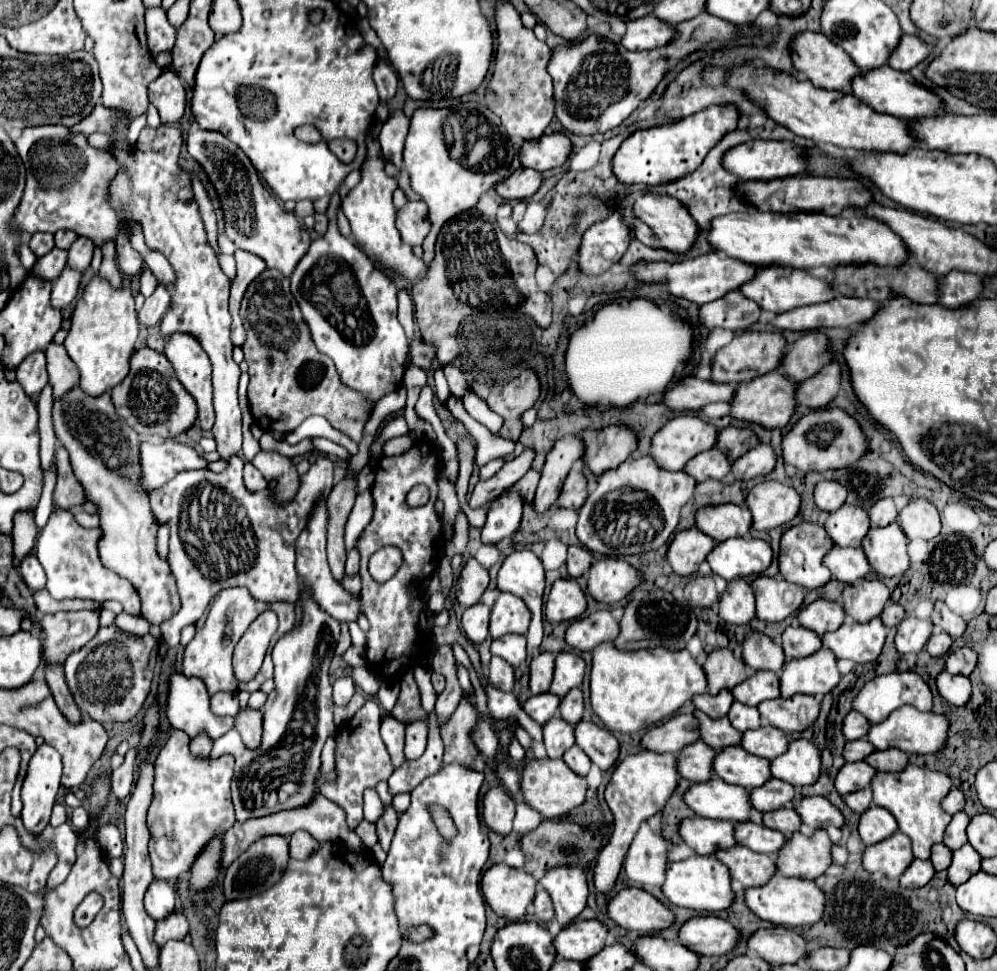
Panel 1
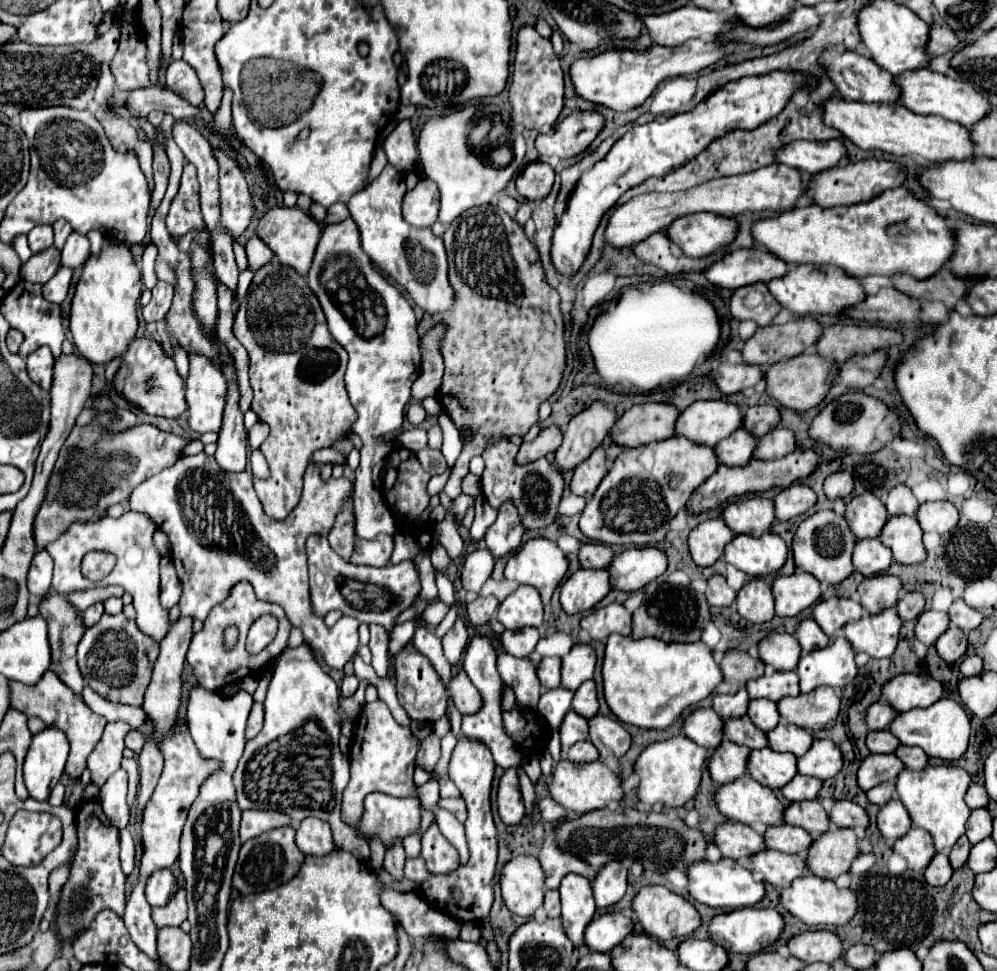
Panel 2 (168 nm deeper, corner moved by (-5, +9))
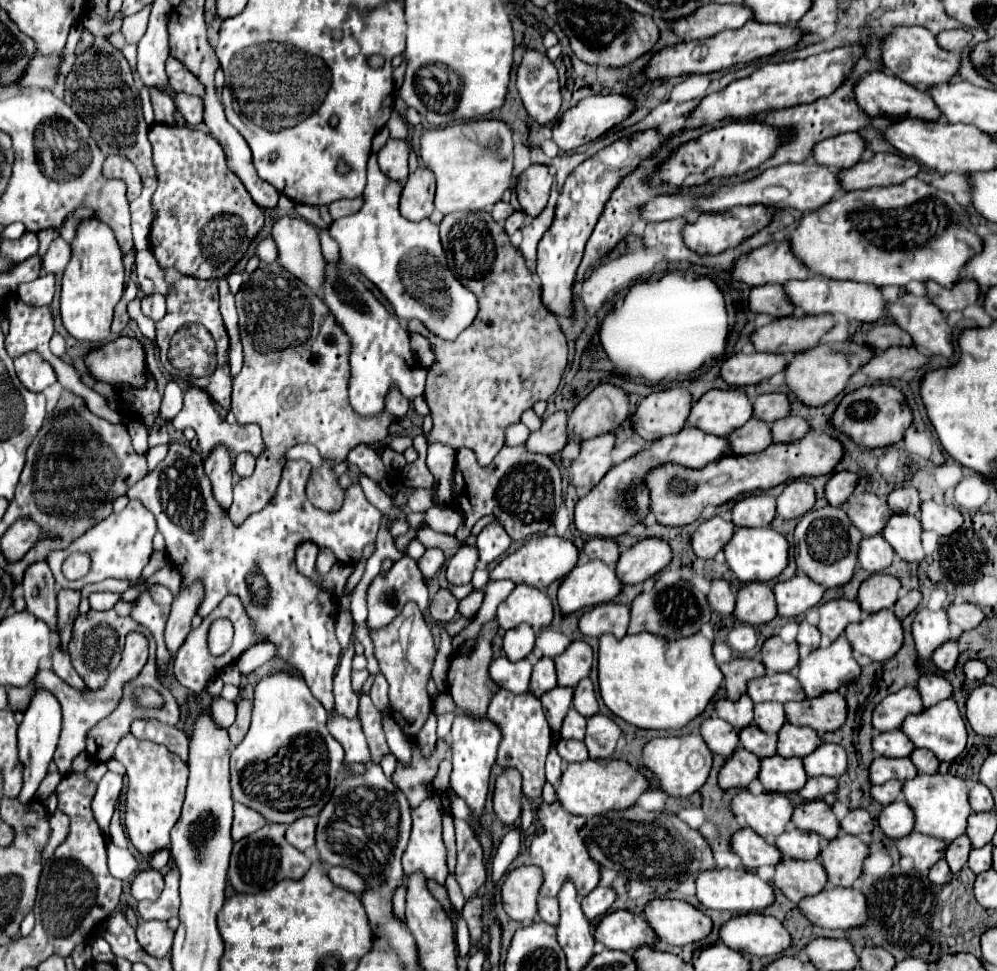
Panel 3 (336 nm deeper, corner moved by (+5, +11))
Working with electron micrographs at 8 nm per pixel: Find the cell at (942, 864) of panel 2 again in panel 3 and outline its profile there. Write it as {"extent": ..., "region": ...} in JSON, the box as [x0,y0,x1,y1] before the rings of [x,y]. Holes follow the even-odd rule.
{"extent":[928,859,954,885],"region":[[[942,859],[940,863],[936,863],[936,865],[930,869],[930,873],[928,873],[928,879],[932,879],[932,883],[936,883],[936,885],[950,883],[952,877],[954,877],[954,875],[952,875],[952,871],[950,871],[946,859]]]}

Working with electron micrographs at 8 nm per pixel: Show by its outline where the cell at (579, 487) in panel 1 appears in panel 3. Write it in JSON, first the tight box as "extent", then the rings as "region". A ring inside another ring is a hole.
{"extent":[572,435,616,487],"region":[[[600,435],[588,441],[582,441],[580,457],[572,461],[572,483],[574,487],[594,487],[614,465],[610,451],[614,449],[616,435]]]}

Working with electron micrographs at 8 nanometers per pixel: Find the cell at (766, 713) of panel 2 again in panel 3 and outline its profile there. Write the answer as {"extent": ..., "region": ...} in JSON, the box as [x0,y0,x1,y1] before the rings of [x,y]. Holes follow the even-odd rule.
{"extent":[754,703,786,733],"region":[[[780,703],[754,705],[754,723],[764,733],[778,733],[786,723],[784,705],[780,705]]]}

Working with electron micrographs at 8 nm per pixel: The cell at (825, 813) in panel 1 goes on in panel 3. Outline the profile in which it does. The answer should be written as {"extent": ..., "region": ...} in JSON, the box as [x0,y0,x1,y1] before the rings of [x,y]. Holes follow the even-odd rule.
{"extent":[840,809,874,835],"region":[[[854,809],[846,815],[846,819],[840,821],[840,827],[844,833],[850,833],[850,835],[860,835],[860,833],[872,833],[874,829],[874,823],[868,815],[866,809]]]}

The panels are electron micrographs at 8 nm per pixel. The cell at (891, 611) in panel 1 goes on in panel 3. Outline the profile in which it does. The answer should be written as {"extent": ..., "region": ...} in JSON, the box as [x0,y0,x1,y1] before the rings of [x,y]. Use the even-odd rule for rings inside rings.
{"extent":[894,589,922,619],"region":[[[914,589],[914,591],[906,593],[906,595],[902,595],[902,597],[896,601],[896,605],[894,605],[896,617],[898,617],[898,619],[904,619],[906,615],[910,615],[910,613],[918,607],[920,601],[922,601],[922,593],[920,593],[918,589]]]}

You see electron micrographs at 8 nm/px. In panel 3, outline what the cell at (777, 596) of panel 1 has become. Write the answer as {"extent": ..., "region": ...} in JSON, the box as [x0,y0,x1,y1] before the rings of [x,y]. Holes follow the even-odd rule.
{"extent":[774,573,826,619],"region":[[[796,573],[792,579],[776,583],[774,595],[778,603],[778,615],[788,619],[802,615],[804,611],[820,603],[824,591],[826,589],[822,585],[814,583],[804,573]]]}

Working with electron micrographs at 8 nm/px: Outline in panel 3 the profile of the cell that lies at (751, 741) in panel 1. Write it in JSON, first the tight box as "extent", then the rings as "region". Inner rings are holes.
{"extent":[778,723,822,757],"region":[[[786,723],[786,727],[780,731],[778,755],[782,755],[782,757],[806,757],[818,745],[822,745],[822,739],[818,737],[818,733],[814,729]]]}

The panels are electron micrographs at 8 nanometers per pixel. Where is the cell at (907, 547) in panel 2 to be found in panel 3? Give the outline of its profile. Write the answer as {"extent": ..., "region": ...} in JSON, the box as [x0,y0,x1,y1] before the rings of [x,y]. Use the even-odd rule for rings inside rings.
{"extent":[884,515,924,561],"region":[[[892,515],[884,527],[884,539],[894,547],[894,551],[904,561],[922,561],[924,549],[920,543],[920,521],[914,515]]]}

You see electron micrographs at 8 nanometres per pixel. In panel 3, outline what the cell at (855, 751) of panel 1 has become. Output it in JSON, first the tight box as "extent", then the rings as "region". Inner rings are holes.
{"extent":[872,731,916,757],"region":[[[902,731],[878,733],[872,747],[882,757],[908,757],[916,749],[916,745]]]}

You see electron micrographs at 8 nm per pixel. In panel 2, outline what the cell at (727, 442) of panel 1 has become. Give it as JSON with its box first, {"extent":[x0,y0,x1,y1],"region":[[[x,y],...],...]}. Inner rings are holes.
{"extent":[742,405,780,439],"region":[[[760,405],[760,407],[748,407],[744,411],[742,429],[748,429],[758,439],[776,429],[778,423],[780,423],[778,409],[774,405]]]}

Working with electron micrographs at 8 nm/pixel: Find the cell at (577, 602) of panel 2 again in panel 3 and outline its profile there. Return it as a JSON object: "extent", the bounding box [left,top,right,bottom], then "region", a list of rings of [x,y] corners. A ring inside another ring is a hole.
{"extent":[558,561,622,613],"region":[[[586,561],[576,565],[558,589],[558,603],[564,613],[574,613],[586,607],[612,601],[622,591],[614,567],[602,561]]]}

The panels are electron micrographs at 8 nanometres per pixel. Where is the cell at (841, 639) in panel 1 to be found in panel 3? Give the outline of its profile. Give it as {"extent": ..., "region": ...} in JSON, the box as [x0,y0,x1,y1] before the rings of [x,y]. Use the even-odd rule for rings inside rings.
{"extent":[846,609,904,661],"region":[[[882,609],[860,623],[848,625],[846,637],[852,643],[856,661],[861,655],[870,657],[872,661],[886,661],[894,657],[904,643],[902,623],[892,609]]]}

